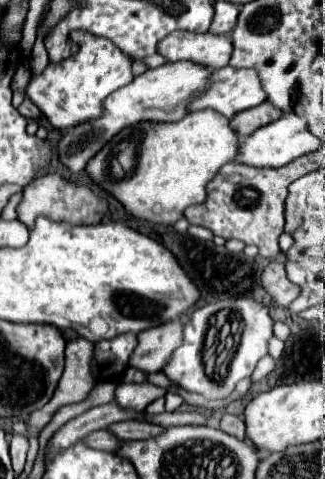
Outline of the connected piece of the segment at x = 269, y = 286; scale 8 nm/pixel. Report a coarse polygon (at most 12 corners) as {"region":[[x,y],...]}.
{"region":[[273,261],[261,275],[263,289],[279,307],[299,295],[285,275],[283,261]]}

